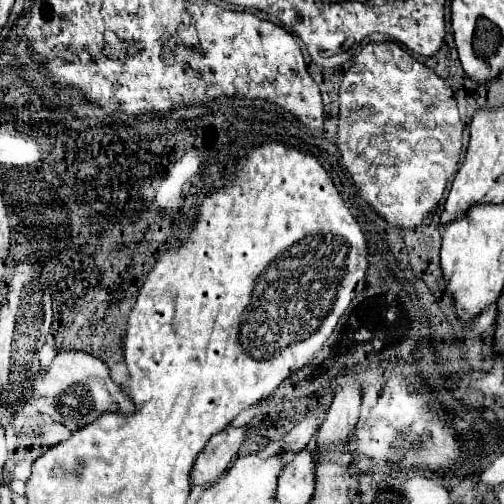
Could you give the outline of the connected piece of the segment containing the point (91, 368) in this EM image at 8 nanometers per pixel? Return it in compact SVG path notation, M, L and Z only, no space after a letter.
M87 352L57 354L47 374L43 374L43 378L37 376L33 382L33 390L27 390L25 396L27 402L35 406L41 414L51 416L55 422L65 424L69 430L79 430L105 412L119 412L119 414L135 412L133 400L127 394L123 394L123 386L111 380L109 368L99 358Z

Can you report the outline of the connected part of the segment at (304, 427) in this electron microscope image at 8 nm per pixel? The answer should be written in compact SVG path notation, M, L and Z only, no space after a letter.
M307 416L307 420L299 422L281 442L279 442L279 448L277 452L301 452L307 442L315 436L317 432L317 424L319 424L319 416Z

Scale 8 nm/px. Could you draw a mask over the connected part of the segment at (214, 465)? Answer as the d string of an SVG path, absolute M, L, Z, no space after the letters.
M247 426L225 428L219 434L215 434L193 462L191 486L205 486L215 482L225 472L231 458L237 454L245 436Z

